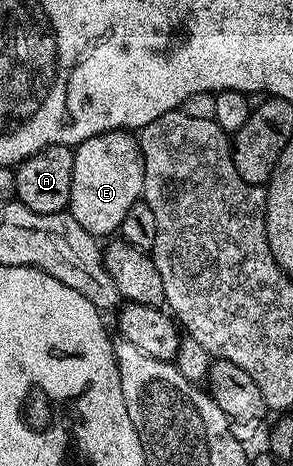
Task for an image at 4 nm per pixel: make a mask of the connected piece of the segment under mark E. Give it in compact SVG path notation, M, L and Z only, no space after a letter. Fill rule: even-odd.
M108 131L77 144L73 152L71 197L69 214L98 237L120 232L127 209L142 198L144 157L141 155L138 136L127 131Z

